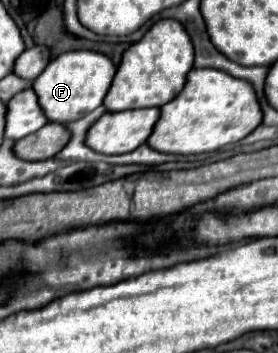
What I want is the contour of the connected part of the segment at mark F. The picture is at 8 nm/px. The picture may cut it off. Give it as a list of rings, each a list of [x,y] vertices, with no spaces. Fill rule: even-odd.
[[[74,50],[56,56],[44,68],[44,72],[32,82],[32,88],[38,96],[38,104],[44,116],[48,118],[48,122],[68,124],[102,104],[114,74],[116,74],[116,66],[108,56],[90,50]]]

